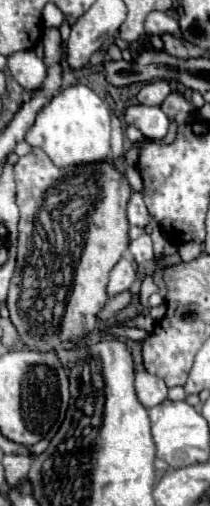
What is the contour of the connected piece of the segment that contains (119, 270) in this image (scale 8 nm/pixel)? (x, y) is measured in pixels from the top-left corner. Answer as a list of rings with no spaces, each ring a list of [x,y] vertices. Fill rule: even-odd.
[[[123,256],[111,270],[109,274],[109,284],[107,284],[107,292],[109,296],[115,296],[123,290],[129,290],[129,286],[135,280],[135,268],[129,256]]]

